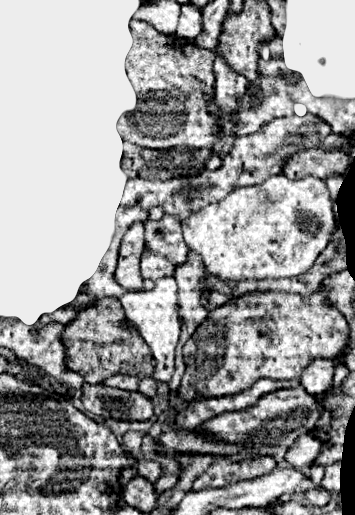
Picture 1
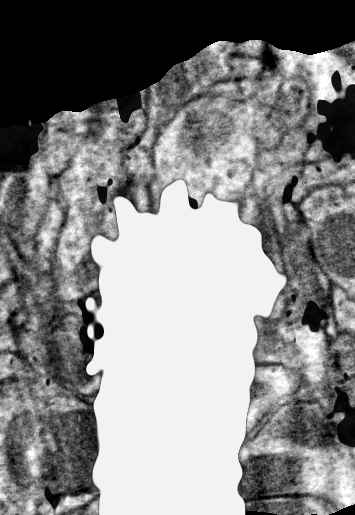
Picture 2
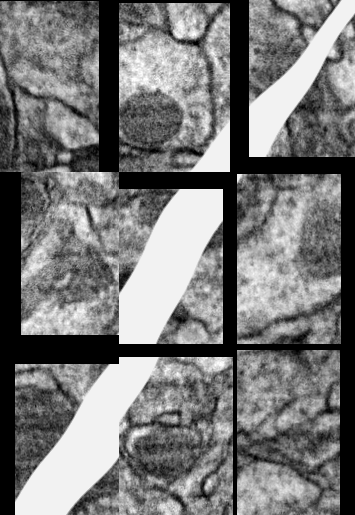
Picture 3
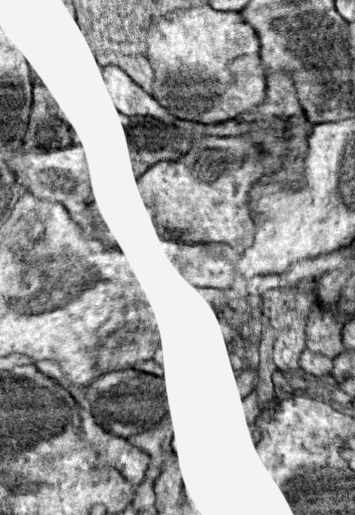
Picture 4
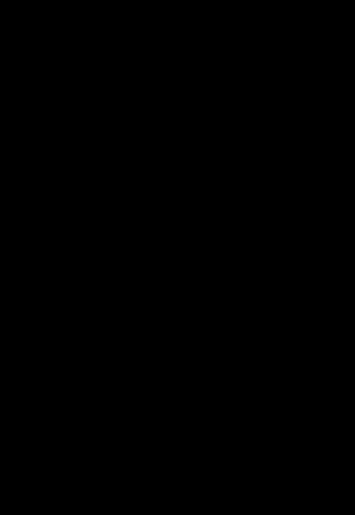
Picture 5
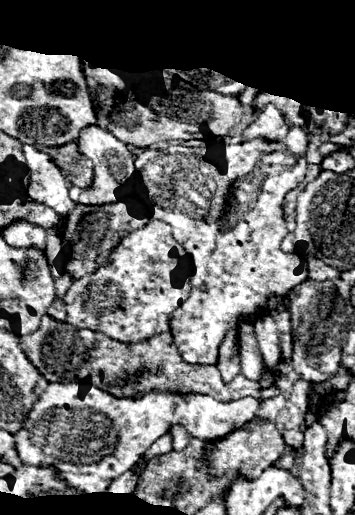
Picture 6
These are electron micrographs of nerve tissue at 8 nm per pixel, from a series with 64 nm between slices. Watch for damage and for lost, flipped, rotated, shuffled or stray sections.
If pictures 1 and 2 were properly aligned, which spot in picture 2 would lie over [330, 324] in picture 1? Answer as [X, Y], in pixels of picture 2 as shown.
[96, 136]

